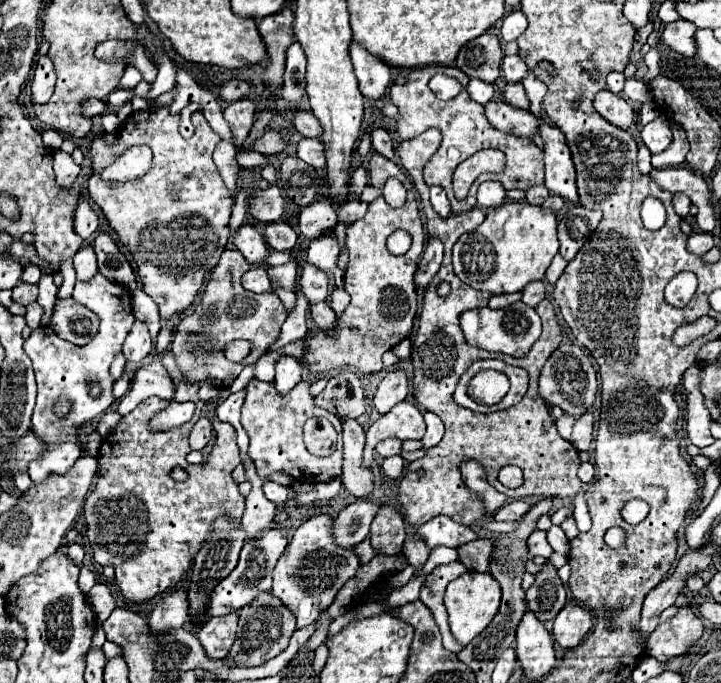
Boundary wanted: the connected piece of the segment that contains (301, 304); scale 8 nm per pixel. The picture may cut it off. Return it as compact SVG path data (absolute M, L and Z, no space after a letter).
M296 285L296 307L294 311L288 315L283 323L278 340L264 353L274 353L274 351L282 348L284 345L302 339L306 336L308 328L306 325L306 314L309 308L308 300L300 291L300 287Z

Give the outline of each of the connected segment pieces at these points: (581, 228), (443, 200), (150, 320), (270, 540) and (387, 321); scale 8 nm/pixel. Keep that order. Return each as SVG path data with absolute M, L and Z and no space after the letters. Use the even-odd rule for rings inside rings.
M576 205L568 209L564 215L560 215L558 241L560 241L560 255L566 261L574 259L580 247L596 231L600 219L602 219L602 211L590 211L582 205Z
M432 185L430 187L430 201L432 201L432 207L434 211L440 215L440 217L450 217L450 203L448 203L448 197L444 193L442 187L438 185Z
M138 287L132 291L132 311L134 311L134 317L142 323L146 323L152 339L156 339L158 331L160 331L160 315L158 315L158 307L156 303Z
M270 529L260 537L254 537L244 543L240 561L236 569L218 583L210 597L210 617L214 615L228 615L230 611L240 611L246 603L256 599L260 593L272 593L272 571L286 547L286 531L284 529Z
M372 153L368 161L368 177L370 177L370 183L376 187L384 185L390 177L396 177L404 181L404 187L408 189L408 197L406 197L406 203L398 209L390 207L384 201L384 197L372 201L368 205L368 213L346 229L349 262L344 274L344 289L352 295L352 301L346 307L346 311L338 317L334 335L316 333L316 337L312 335L304 339L304 347L306 347L304 361L308 359L310 373L322 373L322 371L346 367L346 365L356 367L358 373L378 373L382 371L382 355L394 345L398 345L414 325L414 315L418 305L416 305L416 289L414 289L412 277L426 243L426 232L418 211L414 185L406 179L402 169L394 161L382 157L380 153ZM396 229L414 231L412 233L414 239L408 253L400 257L392 255L386 249L386 239ZM350 327L356 327L356 333L352 333Z

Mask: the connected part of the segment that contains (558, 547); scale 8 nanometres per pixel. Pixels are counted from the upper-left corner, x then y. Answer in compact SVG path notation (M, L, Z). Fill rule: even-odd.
M558 525L550 527L550 531L548 531L548 543L552 545L552 549L556 553L562 553L562 555L570 553L570 541L568 541L568 537L564 535L564 531Z

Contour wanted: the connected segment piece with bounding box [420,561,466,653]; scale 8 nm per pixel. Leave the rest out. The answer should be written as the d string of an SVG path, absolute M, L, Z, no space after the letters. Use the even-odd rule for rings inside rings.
M454 561L454 563L448 563L448 565L438 565L432 573L426 575L426 581L420 589L420 601L432 611L438 627L440 627L440 633L442 633L442 643L448 651L452 653L458 653L462 649L462 645L458 645L450 633L450 627L448 627L448 613L444 609L444 603L442 603L442 595L444 595L444 589L446 585L460 577L462 573L466 573L466 567L460 563L460 561Z

